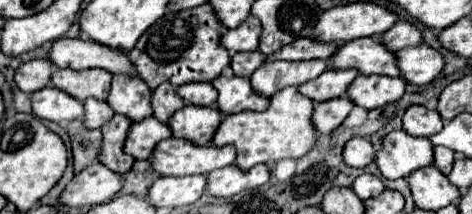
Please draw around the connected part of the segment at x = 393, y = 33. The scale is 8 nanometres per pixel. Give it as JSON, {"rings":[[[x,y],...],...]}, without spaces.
{"rings":[[[396,21],[392,29],[388,29],[384,35],[382,35],[382,43],[388,47],[388,49],[394,49],[394,51],[400,51],[400,49],[406,49],[406,47],[414,47],[414,45],[422,45],[424,41],[424,35],[422,31],[418,29],[418,25],[410,23],[410,21]]]}

